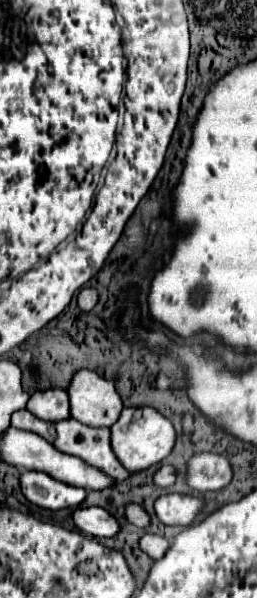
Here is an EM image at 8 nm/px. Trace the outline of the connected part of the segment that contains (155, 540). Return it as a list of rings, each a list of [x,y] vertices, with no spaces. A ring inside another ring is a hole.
[[[144,534],[140,540],[138,540],[138,546],[142,552],[146,552],[150,558],[158,560],[162,556],[162,552],[168,548],[168,540],[162,538],[162,536],[156,536],[156,534]]]

